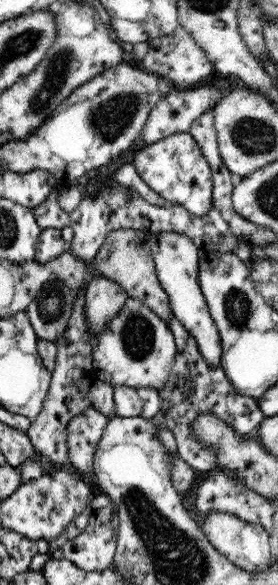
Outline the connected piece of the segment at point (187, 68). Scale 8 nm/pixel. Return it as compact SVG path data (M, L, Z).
M181 25L177 27L175 32L152 39L148 43L149 50L141 58L145 70L170 78L173 86L176 88L187 89L196 87L198 84L201 84L201 80L205 80L207 76L210 76L211 70L214 68L206 52L196 45L194 38Z

